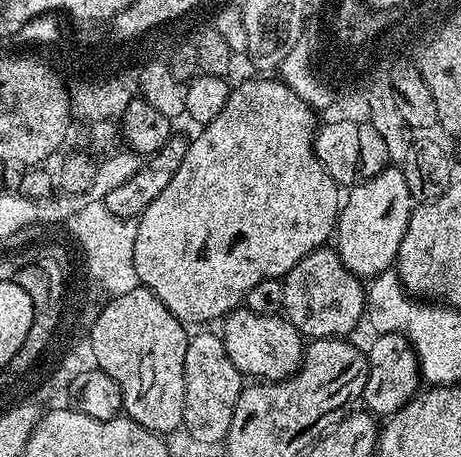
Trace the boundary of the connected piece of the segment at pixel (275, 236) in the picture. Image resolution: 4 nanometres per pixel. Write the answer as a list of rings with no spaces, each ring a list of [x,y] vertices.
[[[255,77],[229,90],[228,100],[226,106],[222,108],[222,113],[218,113],[214,121],[203,124],[197,130],[200,132],[197,133],[196,140],[193,138],[189,142],[186,157],[182,157],[182,165],[178,165],[178,173],[170,177],[170,185],[166,185],[166,189],[162,189],[162,193],[158,193],[158,197],[154,197],[154,201],[150,201],[148,208],[138,217],[133,261],[139,286],[154,292],[162,301],[162,305],[166,305],[166,309],[170,309],[170,313],[174,313],[174,317],[178,317],[185,325],[193,325],[192,323],[208,325],[211,319],[223,320],[231,311],[235,311],[243,304],[246,293],[250,293],[250,289],[254,289],[258,281],[280,279],[287,275],[290,269],[294,269],[294,265],[298,265],[302,257],[325,246],[333,238],[336,221],[340,218],[342,188],[332,180],[330,173],[326,173],[322,161],[318,161],[316,156],[314,140],[318,130],[317,112],[285,82],[279,78],[276,78],[277,80],[268,78],[272,77]]]

